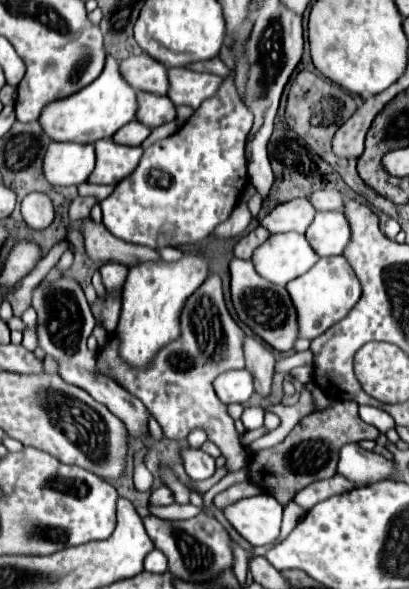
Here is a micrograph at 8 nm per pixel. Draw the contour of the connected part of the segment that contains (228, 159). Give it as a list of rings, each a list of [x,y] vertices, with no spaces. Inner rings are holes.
[[[232,68],[232,76],[222,82],[222,88],[218,90],[218,96],[206,100],[206,102],[202,104],[202,108],[198,108],[198,110],[194,112],[194,116],[192,116],[176,134],[172,134],[172,136],[168,136],[168,138],[164,138],[164,140],[158,140],[156,144],[152,144],[150,148],[146,148],[146,150],[144,150],[144,156],[142,156],[142,160],[140,160],[140,164],[138,164],[138,168],[136,168],[130,176],[126,176],[126,178],[114,188],[114,192],[112,192],[106,200],[102,200],[100,208],[102,208],[102,214],[104,214],[104,226],[106,226],[114,236],[118,236],[120,240],[126,240],[126,242],[132,242],[132,244],[140,244],[140,246],[148,246],[148,248],[154,248],[154,250],[166,248],[166,246],[170,246],[170,248],[182,248],[184,244],[200,244],[204,238],[208,238],[208,236],[212,234],[212,230],[214,230],[218,224],[226,222],[226,220],[230,218],[230,214],[234,212],[234,208],[236,208],[236,204],[238,204],[238,200],[240,200],[240,194],[244,192],[244,188],[246,188],[246,184],[248,184],[246,152],[244,152],[244,148],[246,148],[246,136],[248,136],[248,132],[250,132],[250,128],[252,128],[252,118],[254,118],[252,112],[238,100],[238,92],[234,92],[234,68]]]

